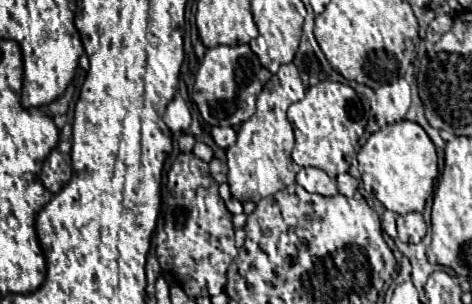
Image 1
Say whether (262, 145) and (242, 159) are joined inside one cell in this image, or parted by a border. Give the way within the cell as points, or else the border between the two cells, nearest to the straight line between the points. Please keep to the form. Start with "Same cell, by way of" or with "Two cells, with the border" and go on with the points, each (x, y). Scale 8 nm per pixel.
Same cell, by way of (253, 155)

